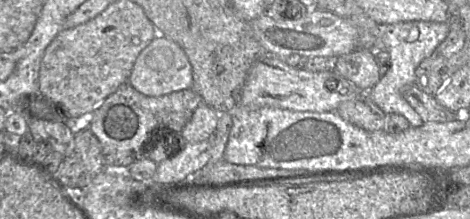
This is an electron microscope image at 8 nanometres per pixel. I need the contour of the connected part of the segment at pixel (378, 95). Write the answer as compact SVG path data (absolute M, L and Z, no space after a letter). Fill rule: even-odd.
M411 21L380 26L380 48L389 53L390 65L384 75L367 93L371 100L386 114L395 113L404 116L412 127L424 124L420 115L402 96L402 88L413 85L415 70L422 60L432 54L434 49L447 37L447 22Z

